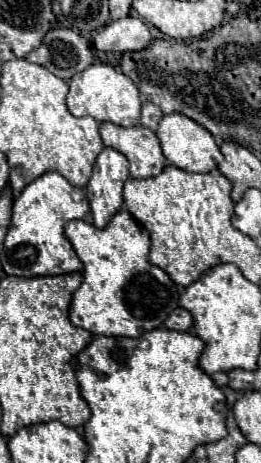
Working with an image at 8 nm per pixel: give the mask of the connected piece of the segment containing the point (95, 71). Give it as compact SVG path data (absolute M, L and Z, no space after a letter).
M92 64L88 70L74 74L68 92L68 110L72 116L92 116L98 122L112 122L118 126L136 126L140 118L140 94L134 82L110 64Z

